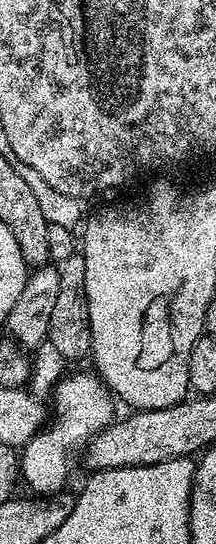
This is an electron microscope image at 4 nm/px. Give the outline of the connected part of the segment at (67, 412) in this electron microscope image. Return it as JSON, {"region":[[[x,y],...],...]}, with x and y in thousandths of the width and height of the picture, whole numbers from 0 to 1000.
{"region":[[[435,684],[315,686],[259,706],[245,719],[250,732],[245,768],[255,761],[255,772],[241,779],[231,774],[231,779],[204,781],[176,798],[125,811],[83,844],[102,892],[125,892],[148,901],[144,908],[162,912],[241,912],[287,903],[310,893],[329,855],[356,849],[356,836],[384,822],[542,768],[537,733],[477,704],[477,697]]]}

